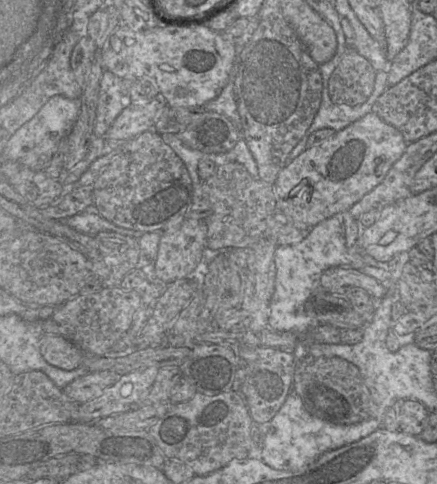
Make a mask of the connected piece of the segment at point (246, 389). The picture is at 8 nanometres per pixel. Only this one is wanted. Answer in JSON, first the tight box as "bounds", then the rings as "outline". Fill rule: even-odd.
{"bounds":[232,347,296,426],"outline":[[[236,347],[238,370],[235,374],[232,390],[245,400],[253,422],[265,426],[281,408],[292,390],[296,355],[289,350],[272,347]]]}

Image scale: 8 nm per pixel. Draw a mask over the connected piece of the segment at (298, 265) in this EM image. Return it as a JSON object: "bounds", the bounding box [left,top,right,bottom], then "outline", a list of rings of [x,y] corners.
{"bounds":[268,217,389,332],"outline":[[[338,217],[327,218],[310,228],[309,234],[294,245],[277,246],[274,253],[276,269],[274,292],[269,305],[268,328],[278,332],[305,332],[320,325],[309,309],[309,298],[320,290],[321,274],[331,267],[350,267],[374,278],[382,284],[389,283],[387,269],[366,265],[360,253],[352,253],[340,232],[341,221]]]}

